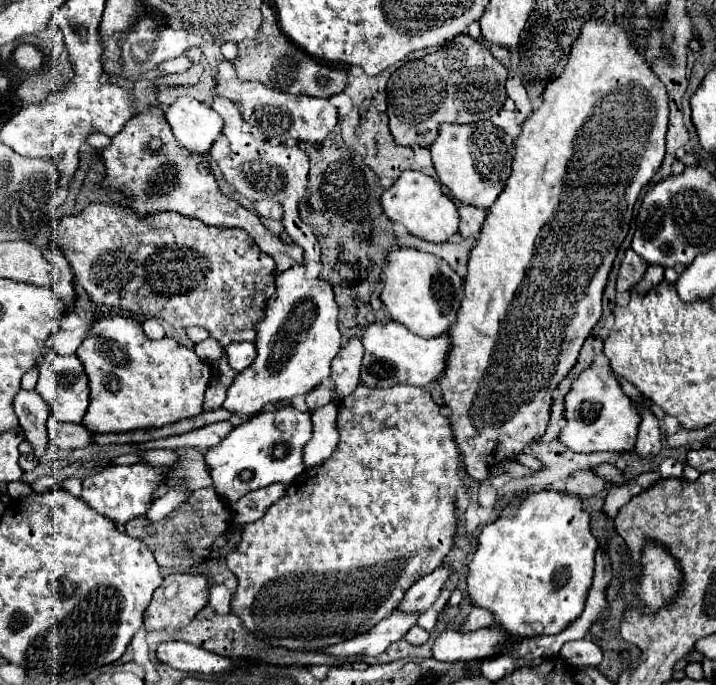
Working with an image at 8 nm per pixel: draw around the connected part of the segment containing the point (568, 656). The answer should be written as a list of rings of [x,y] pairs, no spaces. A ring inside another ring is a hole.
[[[581,638],[575,642],[565,642],[561,648],[561,660],[573,668],[581,668],[581,666],[599,666],[603,654],[601,648],[589,640],[589,638]]]

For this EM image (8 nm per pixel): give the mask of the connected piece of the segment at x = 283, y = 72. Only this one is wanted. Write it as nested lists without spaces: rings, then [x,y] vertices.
[[[265,2],[261,6],[263,12],[263,22],[255,38],[243,40],[239,44],[239,54],[235,58],[235,68],[237,76],[241,80],[259,80],[265,82],[265,86],[279,90],[279,92],[289,92],[289,94],[307,94],[315,98],[331,98],[333,94],[339,94],[347,86],[347,72],[337,66],[329,64],[319,64],[313,56],[309,56],[305,50],[301,50],[293,40],[289,40],[277,24],[277,14],[275,10]]]

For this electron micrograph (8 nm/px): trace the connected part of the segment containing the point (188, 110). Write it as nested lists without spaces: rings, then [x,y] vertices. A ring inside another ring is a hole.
[[[181,96],[165,110],[175,138],[193,152],[209,152],[211,144],[223,130],[221,116],[203,102]]]

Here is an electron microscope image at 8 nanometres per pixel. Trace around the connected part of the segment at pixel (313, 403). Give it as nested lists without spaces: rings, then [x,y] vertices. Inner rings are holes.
[[[321,384],[321,386],[317,386],[317,390],[313,390],[313,392],[309,392],[309,394],[305,396],[305,402],[307,402],[309,410],[321,408],[321,406],[329,404],[331,400],[333,400],[333,392],[331,392],[331,388],[329,388],[327,384]]]

